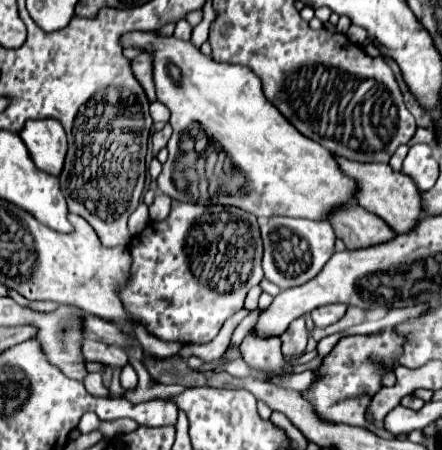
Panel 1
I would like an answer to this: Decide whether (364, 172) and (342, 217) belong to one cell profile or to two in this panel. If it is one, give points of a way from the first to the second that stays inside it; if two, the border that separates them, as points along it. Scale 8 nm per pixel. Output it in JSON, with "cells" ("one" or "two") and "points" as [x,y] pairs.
{"cells":"two","points":[[352,201],[356,202],[358,205],[360,205],[360,207],[367,209],[370,213],[378,215],[380,219],[383,219],[394,230],[395,234]]}

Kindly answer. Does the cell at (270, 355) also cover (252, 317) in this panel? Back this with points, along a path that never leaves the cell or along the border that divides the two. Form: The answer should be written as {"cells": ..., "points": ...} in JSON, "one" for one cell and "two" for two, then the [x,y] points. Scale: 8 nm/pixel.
{"cells":"two","points":[[239,348],[239,346],[242,344],[242,341],[244,341],[246,335],[249,333],[250,330],[252,330]]}

